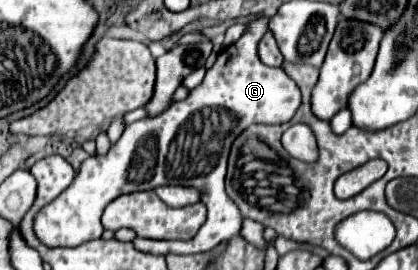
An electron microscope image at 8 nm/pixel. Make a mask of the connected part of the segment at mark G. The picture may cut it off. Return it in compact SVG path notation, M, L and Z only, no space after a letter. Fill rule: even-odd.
M258 16L246 24L246 32L224 48L214 66L206 72L200 86L190 90L186 100L174 102L156 118L144 118L124 128L120 140L106 156L90 156L78 170L72 186L54 202L44 206L36 220L34 232L46 246L78 246L100 238L102 210L120 194L154 190L158 186L194 186L202 190L200 202L208 208L208 218L198 234L188 242L158 242L136 238L132 244L142 252L154 254L196 254L212 250L216 244L240 234L242 218L236 204L224 192L228 152L238 134L250 124L284 124L296 114L302 94L298 84L282 70L266 66L258 56L258 42L268 30L270 16Z

